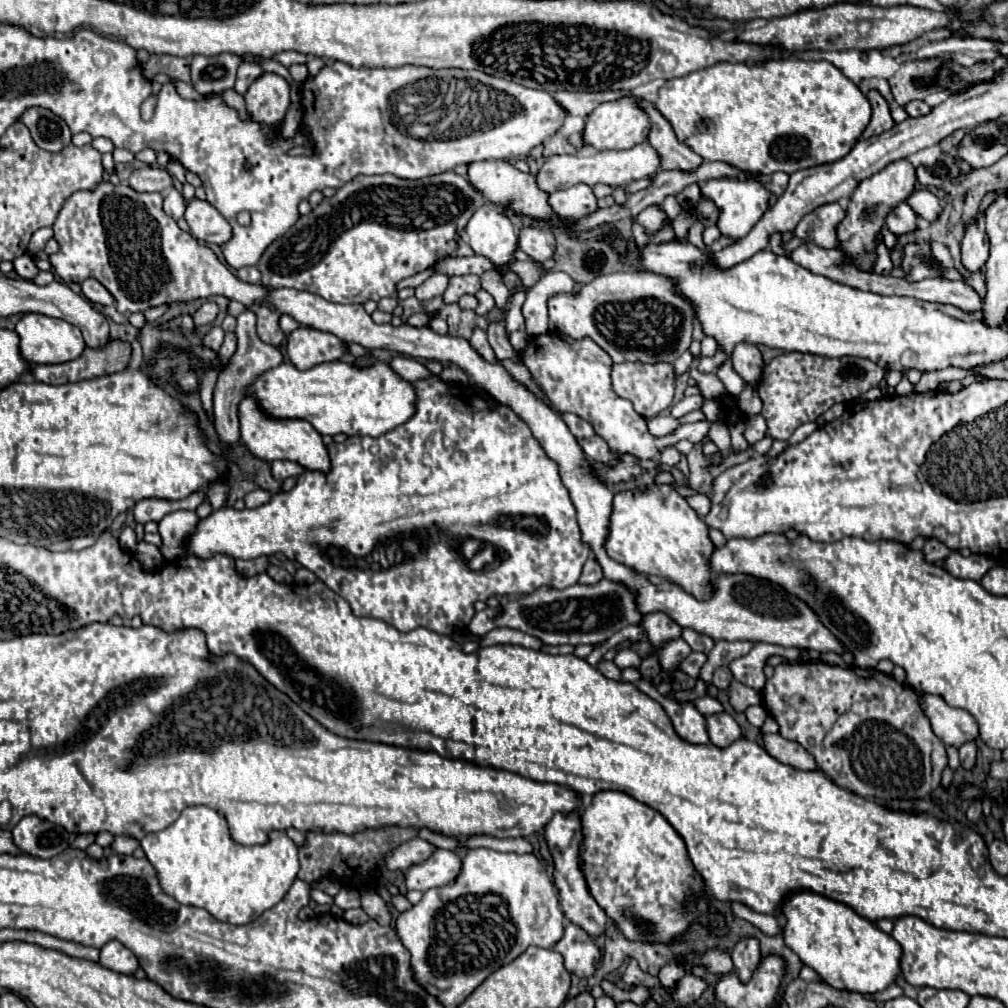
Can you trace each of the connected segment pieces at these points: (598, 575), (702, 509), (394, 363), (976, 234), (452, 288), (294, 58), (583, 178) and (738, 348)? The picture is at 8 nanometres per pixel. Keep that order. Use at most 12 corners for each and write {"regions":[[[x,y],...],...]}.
{"regions":[[[590,556],[584,564],[580,584],[602,580],[602,566]],[[706,494],[688,498],[700,516],[710,512],[710,498]],[[396,356],[388,366],[408,382],[430,376],[414,358]],[[966,224],[962,262],[980,270],[988,260],[988,236],[976,224]],[[454,276],[444,292],[444,302],[458,302],[462,294],[481,289],[479,276]],[[282,52],[274,56],[286,68],[306,64],[308,56],[302,52]],[[646,142],[626,152],[552,156],[536,182],[546,192],[572,184],[626,186],[656,174]],[[748,342],[736,344],[732,364],[746,382],[760,380],[764,362]]]}

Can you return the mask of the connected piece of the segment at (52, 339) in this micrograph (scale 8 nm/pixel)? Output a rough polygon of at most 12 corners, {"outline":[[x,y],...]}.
{"outline":[[24,314],[16,324],[28,364],[64,364],[86,348],[66,320]]}

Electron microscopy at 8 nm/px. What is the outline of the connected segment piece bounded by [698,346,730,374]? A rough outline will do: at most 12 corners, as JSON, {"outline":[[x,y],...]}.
{"outline":[[720,346],[714,356],[700,358],[702,374],[716,372],[730,356]]}

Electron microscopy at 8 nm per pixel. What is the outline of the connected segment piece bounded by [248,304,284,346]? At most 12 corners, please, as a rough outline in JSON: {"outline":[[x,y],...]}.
{"outline":[[262,304],[248,306],[258,316],[262,342],[280,346],[284,332],[278,326],[280,314]]}

